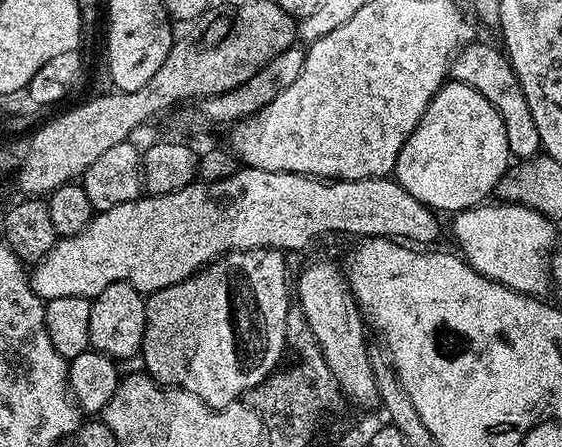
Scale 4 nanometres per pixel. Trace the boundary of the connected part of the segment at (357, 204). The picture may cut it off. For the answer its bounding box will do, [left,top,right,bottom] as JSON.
[29,166,444,301]

